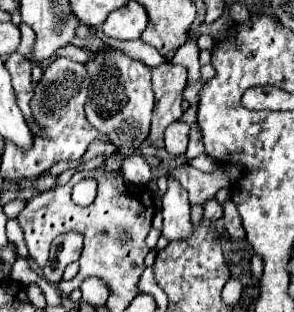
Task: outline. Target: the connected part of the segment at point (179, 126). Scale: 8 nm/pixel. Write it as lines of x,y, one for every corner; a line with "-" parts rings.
173,122
165,130
165,150
173,156
183,156
189,144
189,126
185,122

